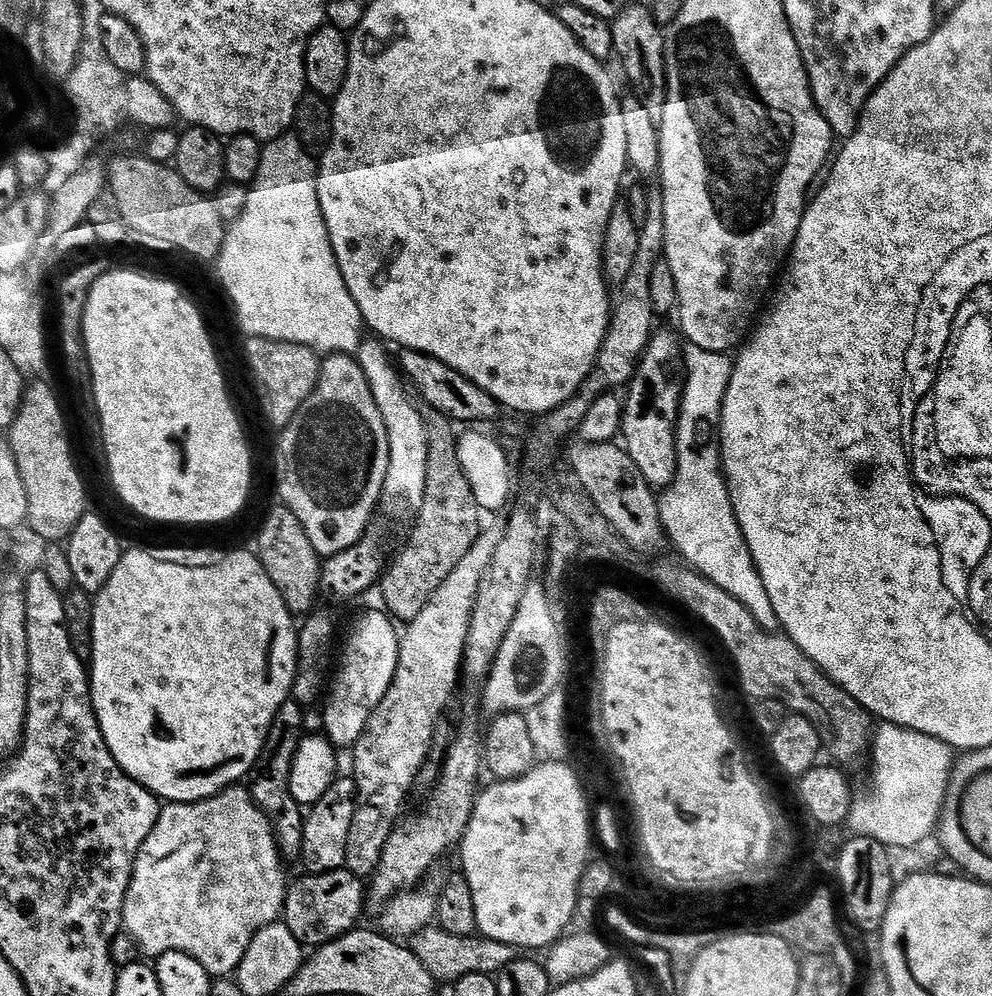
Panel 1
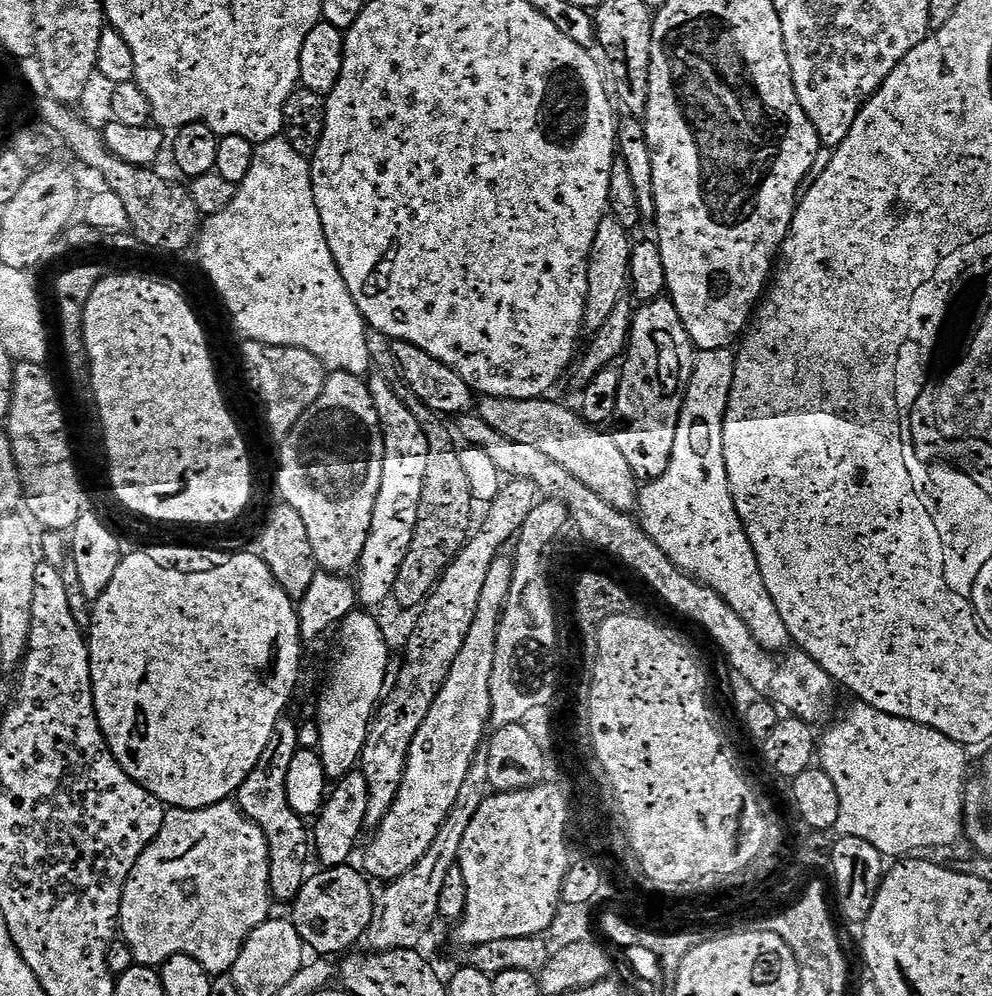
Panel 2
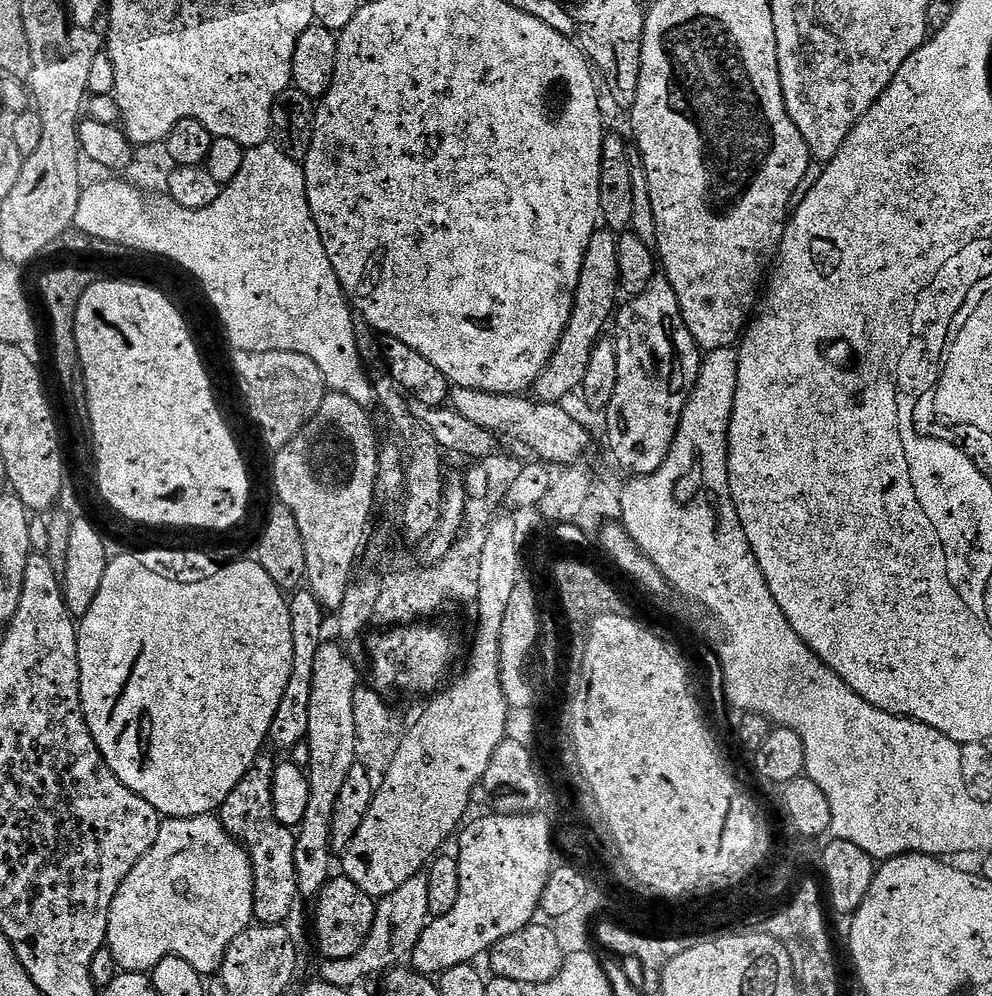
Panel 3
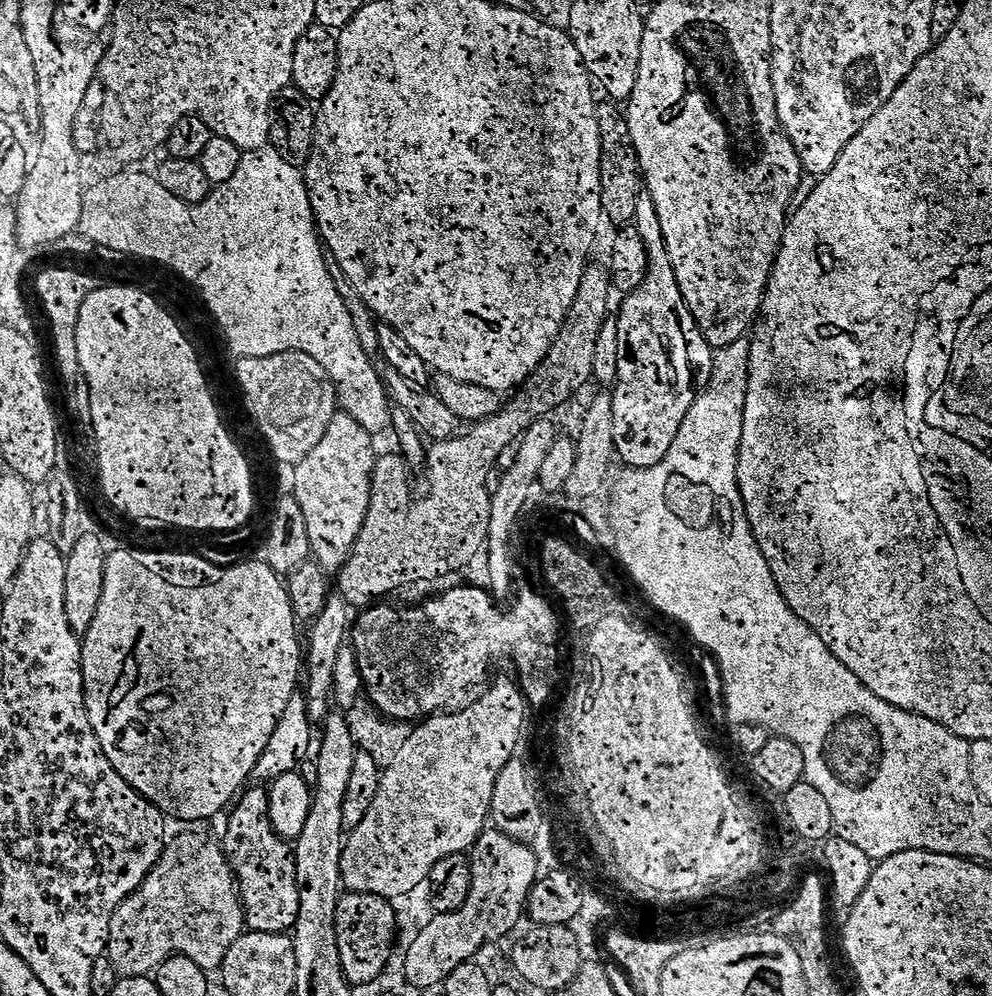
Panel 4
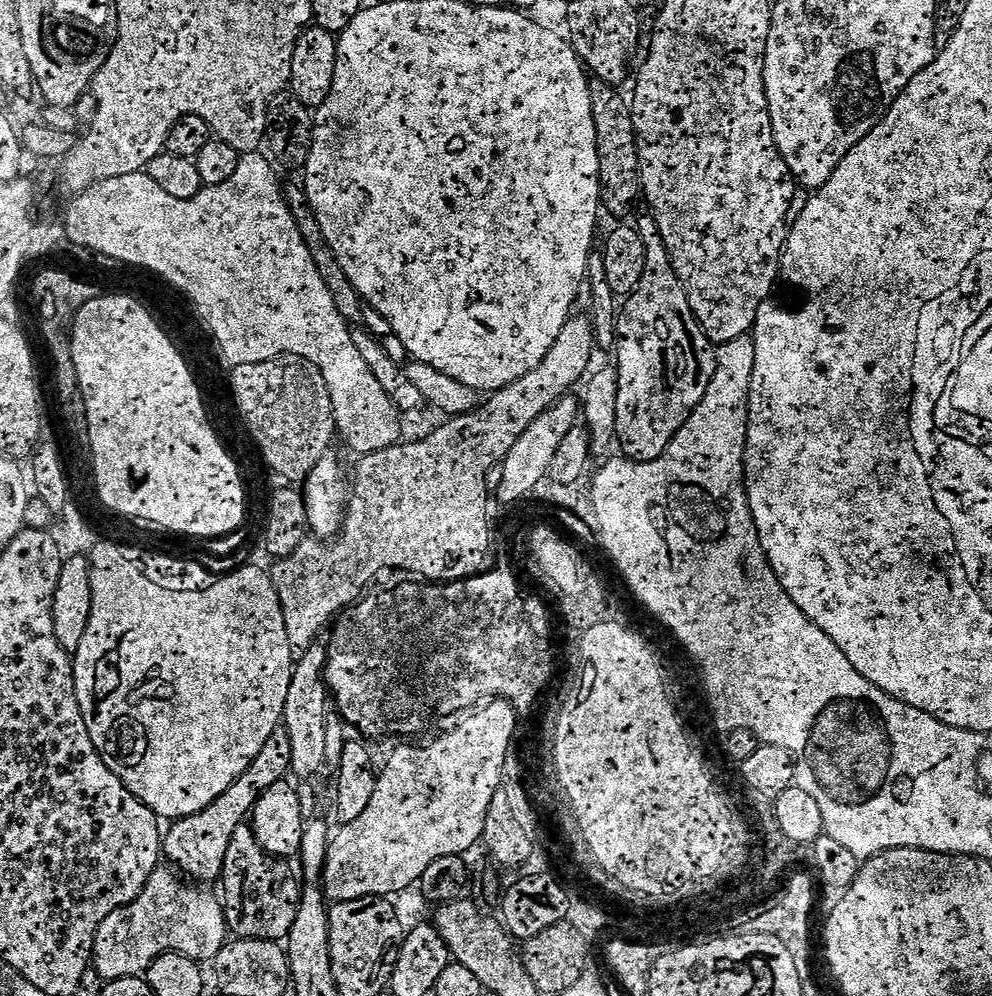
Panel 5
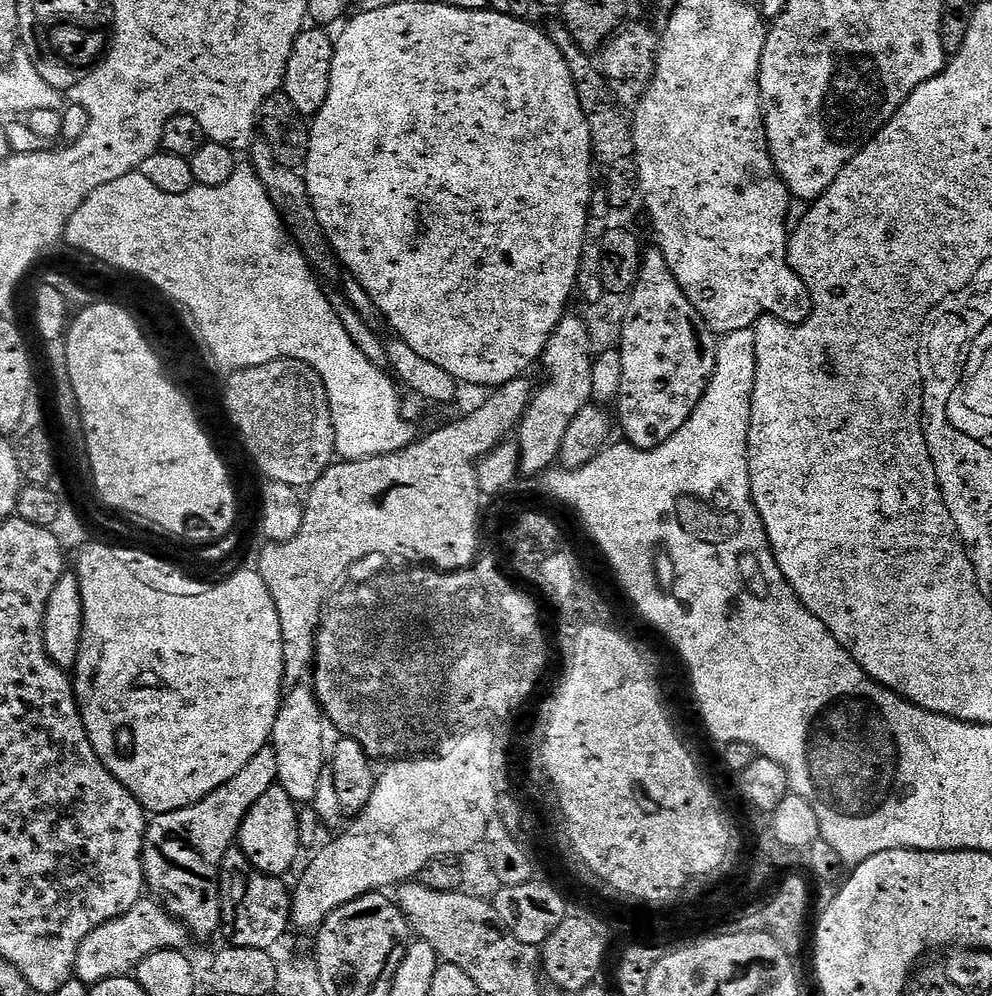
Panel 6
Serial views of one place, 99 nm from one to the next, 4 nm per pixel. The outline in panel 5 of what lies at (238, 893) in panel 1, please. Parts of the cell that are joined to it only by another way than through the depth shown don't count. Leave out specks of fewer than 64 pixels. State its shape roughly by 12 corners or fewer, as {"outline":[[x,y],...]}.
{"outline":[[152,873],[102,922],[94,968],[143,977],[168,952],[212,962],[229,943],[219,898]]}

